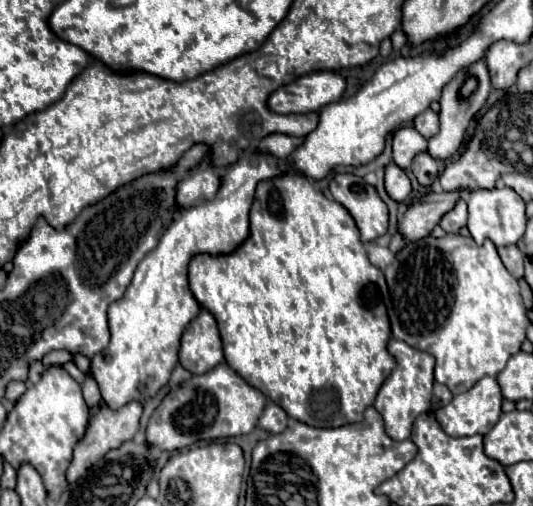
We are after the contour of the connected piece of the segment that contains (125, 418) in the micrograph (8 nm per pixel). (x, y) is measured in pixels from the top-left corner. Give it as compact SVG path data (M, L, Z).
M131 401L127 405L123 405L121 409L109 409L105 403L101 403L99 411L93 415L89 427L87 427L87 433L85 437L77 443L75 451L73 451L73 463L69 465L67 469L67 481L73 483L77 481L95 461L99 461L107 451L111 449L117 449L123 441L127 439L133 439L137 429L139 429L139 419L141 419L141 413L143 413L143 403L141 401Z

